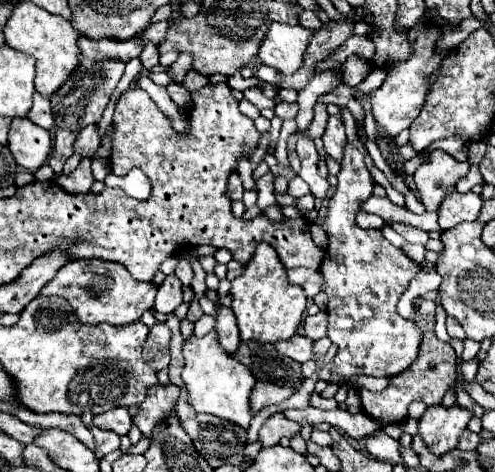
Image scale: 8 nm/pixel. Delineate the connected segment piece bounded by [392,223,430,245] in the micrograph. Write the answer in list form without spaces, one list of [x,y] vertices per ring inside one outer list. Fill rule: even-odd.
[[[392,223],[394,231],[400,233],[408,243],[418,243],[418,245],[426,245],[428,243],[428,233],[422,231],[422,229],[416,229],[416,227],[410,227],[410,225],[404,225],[404,223]]]

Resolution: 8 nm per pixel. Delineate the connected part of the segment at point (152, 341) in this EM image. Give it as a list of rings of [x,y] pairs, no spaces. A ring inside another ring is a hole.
[[[158,323],[150,329],[150,335],[142,347],[142,359],[146,359],[146,363],[154,371],[168,367],[168,361],[170,361],[168,341],[170,341],[170,329],[164,323]]]

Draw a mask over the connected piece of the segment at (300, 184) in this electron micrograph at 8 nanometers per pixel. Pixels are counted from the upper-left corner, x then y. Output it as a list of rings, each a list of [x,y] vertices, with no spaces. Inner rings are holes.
[[[294,177],[290,183],[288,183],[288,195],[292,197],[302,197],[302,195],[308,195],[310,193],[310,187],[300,179],[300,177]]]

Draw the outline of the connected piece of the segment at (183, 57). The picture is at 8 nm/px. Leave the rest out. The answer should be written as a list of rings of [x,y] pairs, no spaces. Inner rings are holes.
[[[180,53],[180,57],[176,59],[176,63],[172,63],[170,73],[174,75],[176,83],[182,83],[184,75],[192,69],[192,55],[190,53]]]

